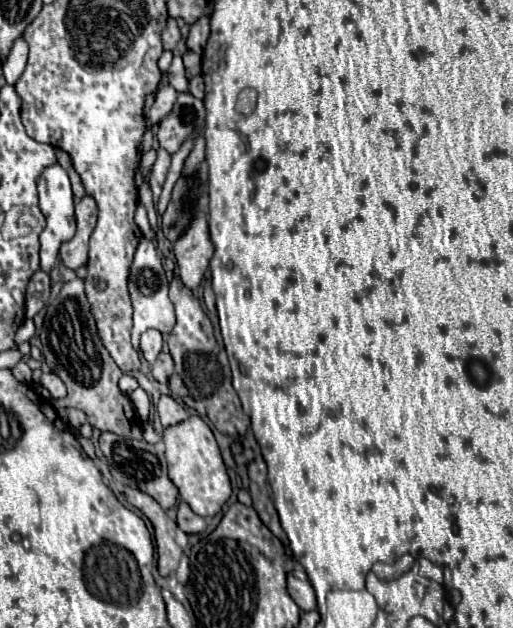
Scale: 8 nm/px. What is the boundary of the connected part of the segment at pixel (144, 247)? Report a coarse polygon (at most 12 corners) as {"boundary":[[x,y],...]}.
{"boundary":[[141,238],[129,272],[133,340],[169,334],[175,310],[153,240]]}

